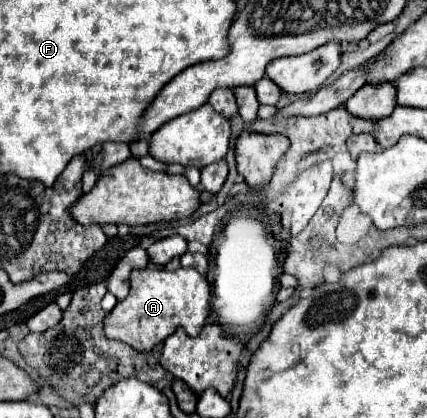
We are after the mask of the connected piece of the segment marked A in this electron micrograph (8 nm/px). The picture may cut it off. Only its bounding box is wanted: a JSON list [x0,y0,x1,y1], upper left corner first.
[103,269,211,351]

